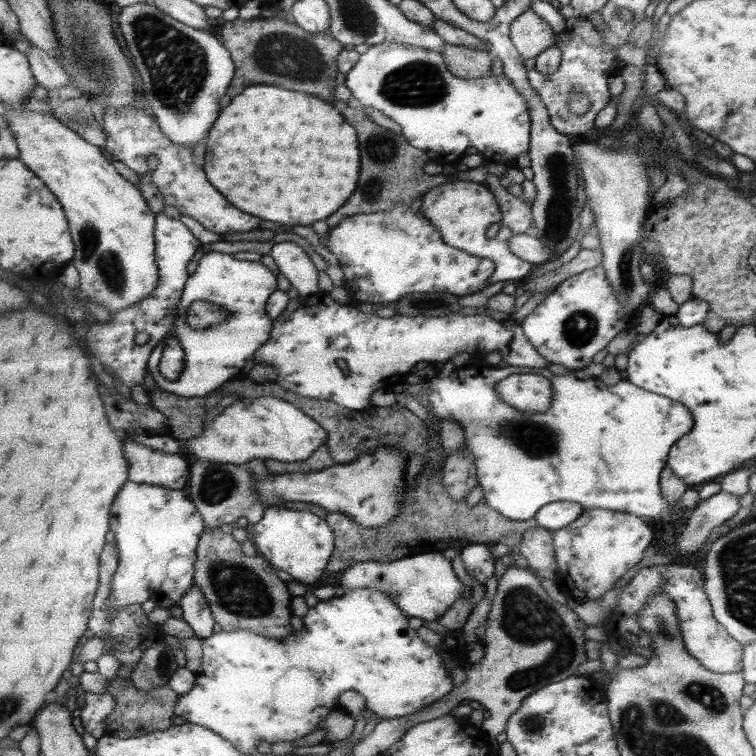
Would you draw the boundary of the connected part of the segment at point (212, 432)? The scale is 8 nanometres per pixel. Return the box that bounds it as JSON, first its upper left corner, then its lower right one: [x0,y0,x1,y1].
[183,396,329,464]

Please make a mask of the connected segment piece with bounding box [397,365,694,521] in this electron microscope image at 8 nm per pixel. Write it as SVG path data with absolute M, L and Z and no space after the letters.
M510 365L504 370L496 370L495 368L488 368L487 370L458 370L456 373L450 375L447 378L438 378L437 376L430 380L424 380L420 384L411 385L406 393L398 394L397 404L402 404L406 406L406 398L414 398L420 403L424 402L422 399L422 394L424 390L428 388L428 406L434 410L434 414L442 420L454 420L458 422L462 428L464 428L465 438L467 439L467 444L469 450L474 454L476 466L478 466L478 474L480 478L480 485L484 487L486 491L485 502L499 510L504 516L511 518L516 521L528 521L537 518L540 509L544 506L552 504L556 501L568 501L576 502L580 504L585 509L604 509L604 510L616 510L618 512L632 513L642 519L647 521L662 519L667 515L670 516L674 514L674 518L680 516L684 510L681 505L670 506L664 498L662 498L662 492L660 492L659 480L662 472L662 468L667 464L667 457L670 448L686 433L690 432L694 422L692 420L692 415L686 406L676 402L676 400L670 400L660 394L648 392L648 390L640 389L638 386L631 384L629 381L621 381L618 386L606 386L599 379L589 379L580 380L574 375L569 376L556 376L552 372L550 376L550 381L552 382L554 388L554 401L552 401L552 407L546 412L540 413L525 413L516 409L512 403L508 403L502 399L502 395L499 393L499 385L510 378L510 376L516 374L536 374L536 370L530 366L513 366Z

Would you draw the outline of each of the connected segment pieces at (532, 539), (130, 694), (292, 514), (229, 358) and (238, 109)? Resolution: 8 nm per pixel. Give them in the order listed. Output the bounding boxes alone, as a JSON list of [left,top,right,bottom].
[[522,526,557,578],[106,675,181,739],[253,505,337,584],[149,251,278,397],[204,84,360,226]]

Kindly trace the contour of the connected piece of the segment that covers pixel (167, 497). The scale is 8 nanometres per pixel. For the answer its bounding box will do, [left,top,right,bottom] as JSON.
[110,481,207,613]

